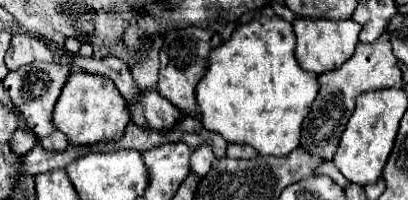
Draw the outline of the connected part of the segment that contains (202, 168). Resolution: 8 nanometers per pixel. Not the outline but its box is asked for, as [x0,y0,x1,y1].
[191,144,215,176]

